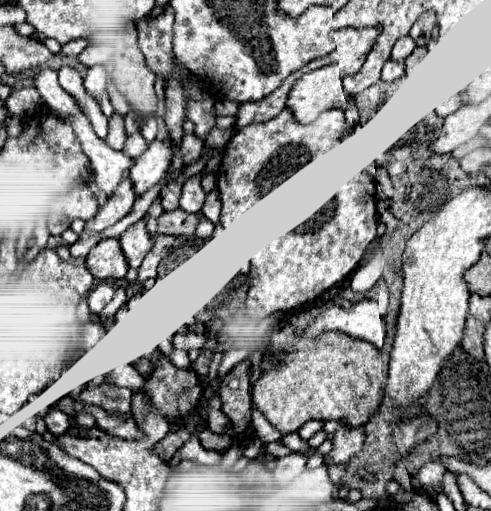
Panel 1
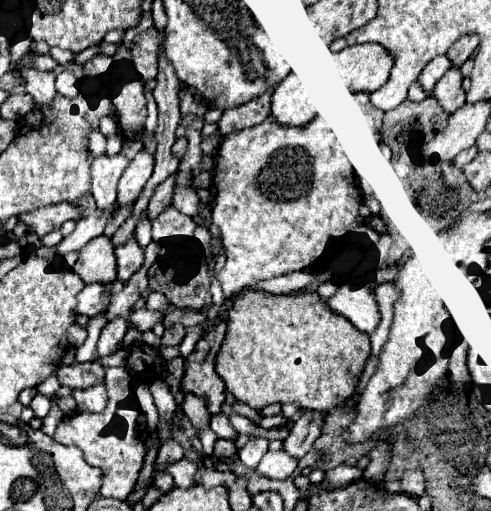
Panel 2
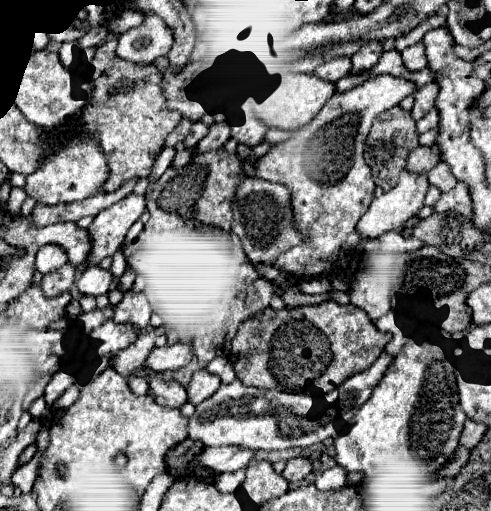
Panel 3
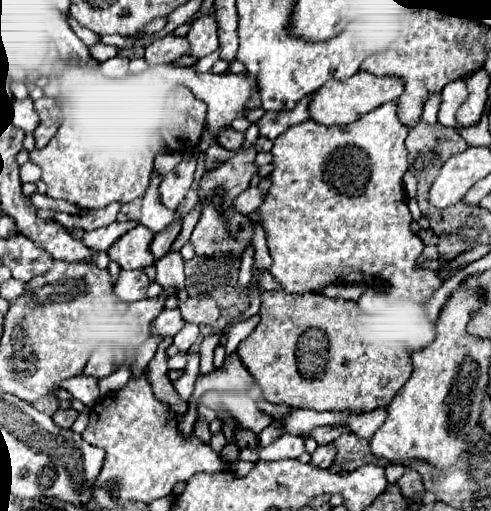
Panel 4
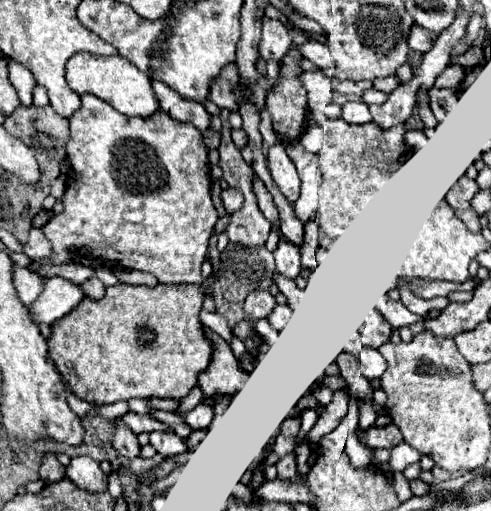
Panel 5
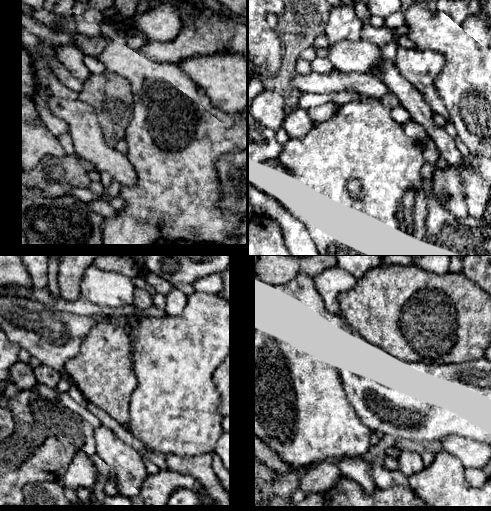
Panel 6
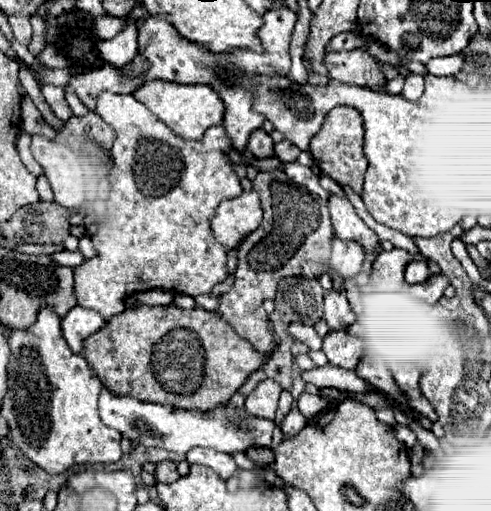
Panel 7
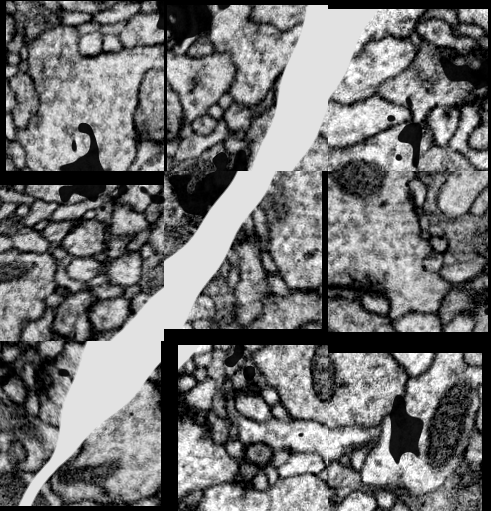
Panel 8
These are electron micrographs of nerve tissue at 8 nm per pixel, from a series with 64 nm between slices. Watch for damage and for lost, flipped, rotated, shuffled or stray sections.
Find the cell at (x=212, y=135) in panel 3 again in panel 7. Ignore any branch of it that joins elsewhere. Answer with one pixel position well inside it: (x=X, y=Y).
(x=259, y=145)

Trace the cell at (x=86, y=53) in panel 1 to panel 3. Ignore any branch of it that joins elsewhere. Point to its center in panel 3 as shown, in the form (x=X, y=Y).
(x=141, y=46)

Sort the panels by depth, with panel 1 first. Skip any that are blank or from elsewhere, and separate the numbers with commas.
1, 2, 5, 4, 8, 7, 6, 3

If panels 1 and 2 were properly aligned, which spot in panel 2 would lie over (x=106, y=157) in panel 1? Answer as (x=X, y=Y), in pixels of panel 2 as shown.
(x=99, y=161)

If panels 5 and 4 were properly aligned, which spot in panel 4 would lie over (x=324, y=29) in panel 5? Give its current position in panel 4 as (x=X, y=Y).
(x=155, y=26)

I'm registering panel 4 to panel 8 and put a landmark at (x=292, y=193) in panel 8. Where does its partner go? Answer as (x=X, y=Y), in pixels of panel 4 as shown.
(x=296, y=201)

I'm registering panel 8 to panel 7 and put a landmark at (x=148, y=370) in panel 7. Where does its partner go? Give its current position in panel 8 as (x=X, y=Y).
(x=343, y=393)

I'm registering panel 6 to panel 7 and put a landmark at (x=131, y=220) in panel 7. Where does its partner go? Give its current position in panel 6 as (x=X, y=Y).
(x=150, y=173)

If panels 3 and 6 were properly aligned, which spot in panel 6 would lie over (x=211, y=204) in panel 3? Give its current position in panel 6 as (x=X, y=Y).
(x=7, y=424)

